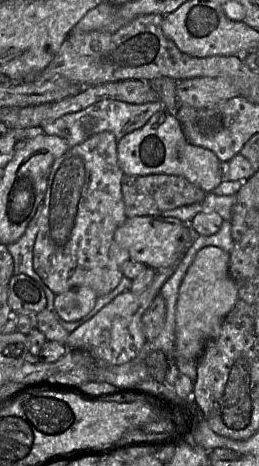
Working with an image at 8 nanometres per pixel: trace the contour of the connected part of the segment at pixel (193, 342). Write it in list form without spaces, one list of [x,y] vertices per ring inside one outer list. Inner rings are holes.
[[[206,246],[196,255],[179,289],[176,308],[175,343],[177,358],[197,363],[206,343],[217,336],[221,324],[238,299],[237,287],[229,274],[230,253]]]

